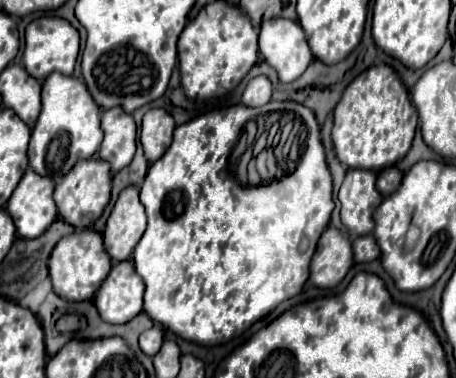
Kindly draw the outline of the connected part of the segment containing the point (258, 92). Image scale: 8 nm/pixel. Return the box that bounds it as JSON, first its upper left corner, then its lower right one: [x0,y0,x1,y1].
[241,75,271,107]

